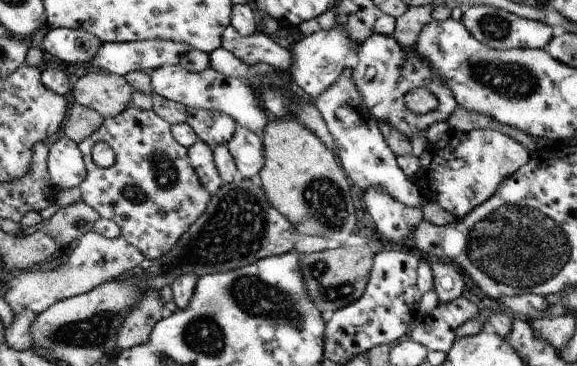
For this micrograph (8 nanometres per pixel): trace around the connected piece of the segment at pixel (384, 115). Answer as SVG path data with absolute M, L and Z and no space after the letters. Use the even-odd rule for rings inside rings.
M373 32L355 49L355 52L359 63L355 69L351 70L351 73L353 73L353 83L363 99L365 107L378 122L389 123L389 127L401 131L401 135L405 135L409 141L413 139L413 135L423 134L433 123L447 121L457 109L458 103L455 101L449 85L445 83L445 79L441 79L429 67L429 63L425 59L421 59L421 55L415 51L415 47L406 53L401 49L401 45L397 43L395 37ZM417 89L431 91L437 97L439 107L425 115L415 115L413 111L409 111L405 105L405 95L407 95L407 91Z

